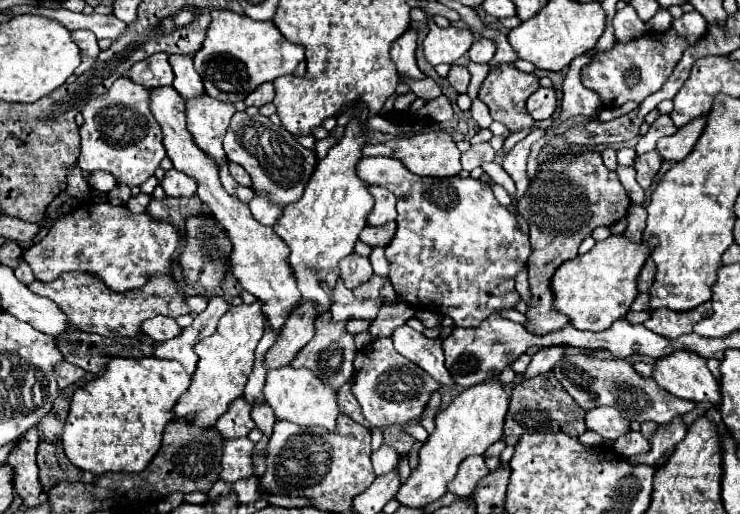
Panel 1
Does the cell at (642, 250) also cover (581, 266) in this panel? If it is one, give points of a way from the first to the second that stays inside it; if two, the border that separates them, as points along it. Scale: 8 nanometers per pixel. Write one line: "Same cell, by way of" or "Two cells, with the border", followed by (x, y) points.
Same cell, by way of (606, 270)

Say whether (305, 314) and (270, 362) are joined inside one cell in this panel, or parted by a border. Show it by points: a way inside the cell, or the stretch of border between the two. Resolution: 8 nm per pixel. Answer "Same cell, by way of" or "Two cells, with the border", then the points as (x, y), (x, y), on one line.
Same cell, by way of (296, 341)

